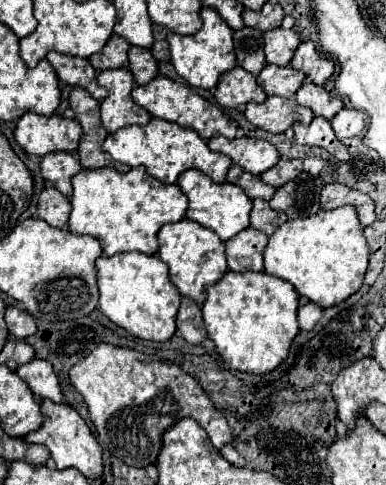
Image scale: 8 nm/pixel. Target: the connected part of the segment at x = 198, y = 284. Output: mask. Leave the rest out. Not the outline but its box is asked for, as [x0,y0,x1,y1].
[157,218,227,304]

